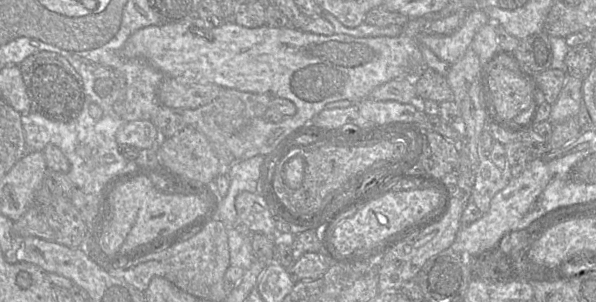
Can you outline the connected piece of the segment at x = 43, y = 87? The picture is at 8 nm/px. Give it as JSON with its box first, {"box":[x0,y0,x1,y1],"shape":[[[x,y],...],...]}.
{"box":[19,51,84,127],"shape":[[[43,51],[31,55],[19,64],[31,112],[36,112],[56,123],[68,123],[77,127],[83,117],[84,91],[80,75],[63,56]]]}

